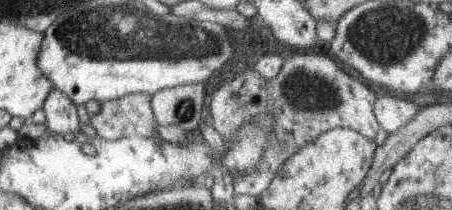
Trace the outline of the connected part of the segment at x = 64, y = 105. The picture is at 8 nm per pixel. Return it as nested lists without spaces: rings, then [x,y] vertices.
[[[52,89],[45,100],[45,103],[43,110],[46,113],[48,131],[60,133],[61,135],[76,132],[77,137],[82,135],[82,133],[77,133],[78,130],[80,130],[80,120],[78,117],[77,106],[74,105],[72,99],[69,99],[61,90]]]

